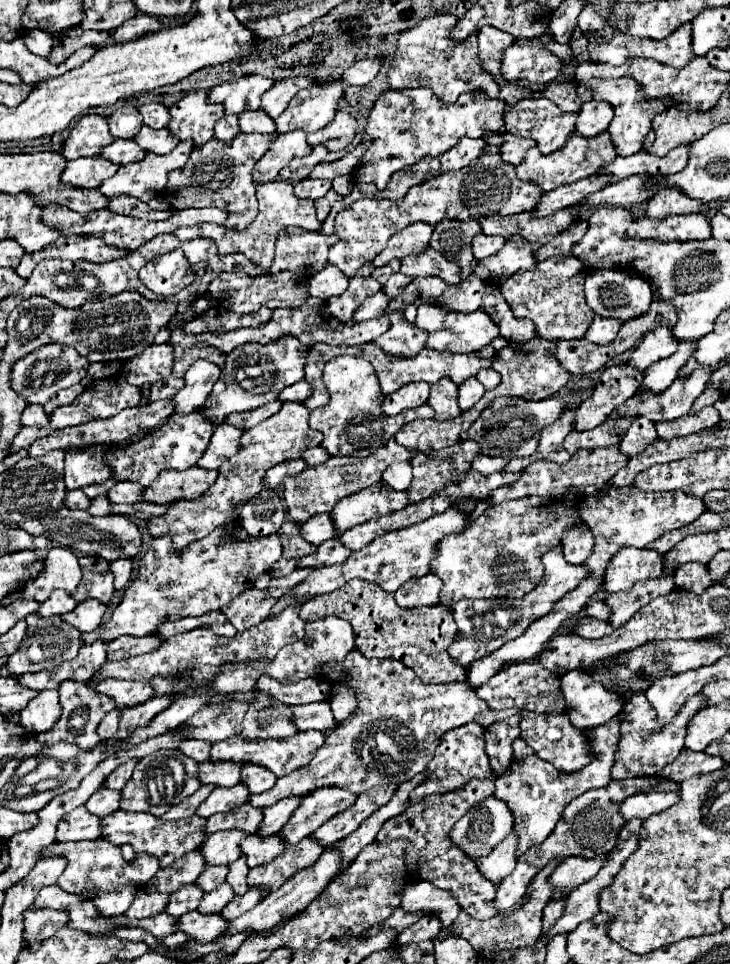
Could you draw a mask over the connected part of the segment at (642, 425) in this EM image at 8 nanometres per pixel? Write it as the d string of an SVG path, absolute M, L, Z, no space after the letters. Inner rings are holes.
M631 416L631 426L629 426L625 438L621 440L621 450L627 456L637 456L655 438L657 438L657 432L653 428L653 422L649 422L645 416Z

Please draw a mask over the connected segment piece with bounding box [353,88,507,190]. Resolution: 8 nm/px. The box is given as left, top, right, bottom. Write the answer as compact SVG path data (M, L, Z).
M415 88L405 92L385 90L377 98L367 118L365 134L367 140L371 140L371 148L363 156L359 168L353 170L353 180L375 182L377 188L383 190L393 172L415 164L421 156L437 156L441 152L447 152L463 136L481 138L485 132L501 130L505 106L505 102L491 100L489 96L485 96L485 92L475 98L473 94L461 94L457 102L445 104L433 92L429 92L429 88Z

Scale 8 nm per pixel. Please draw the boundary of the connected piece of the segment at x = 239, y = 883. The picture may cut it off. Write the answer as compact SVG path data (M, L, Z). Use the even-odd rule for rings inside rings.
M241 856L239 860L235 860L229 866L227 882L231 884L231 888L235 890L235 894L243 894L245 892L245 888L247 888L247 874L249 874L249 868L245 864L245 856Z

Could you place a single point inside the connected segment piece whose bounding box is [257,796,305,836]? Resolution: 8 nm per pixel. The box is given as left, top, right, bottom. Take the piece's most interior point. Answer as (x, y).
(276, 816)

